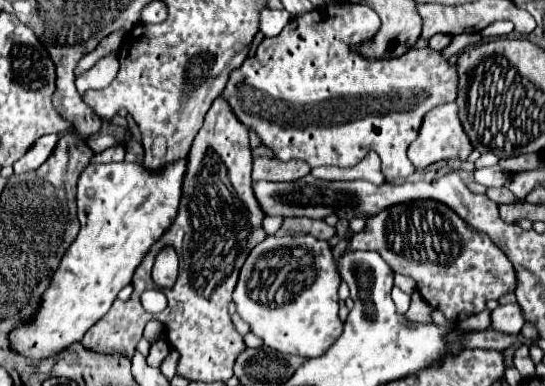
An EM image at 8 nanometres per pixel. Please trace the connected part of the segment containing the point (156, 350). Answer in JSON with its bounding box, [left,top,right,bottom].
[146,339,170,367]

